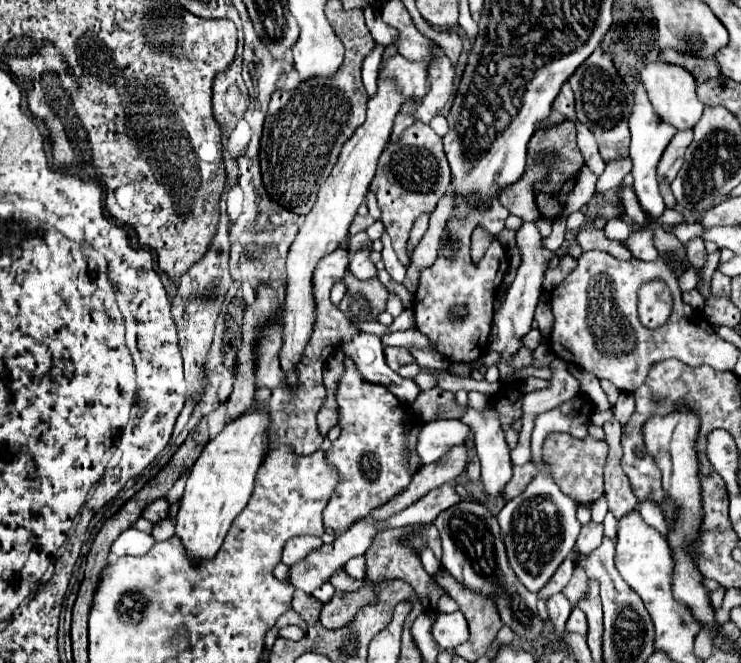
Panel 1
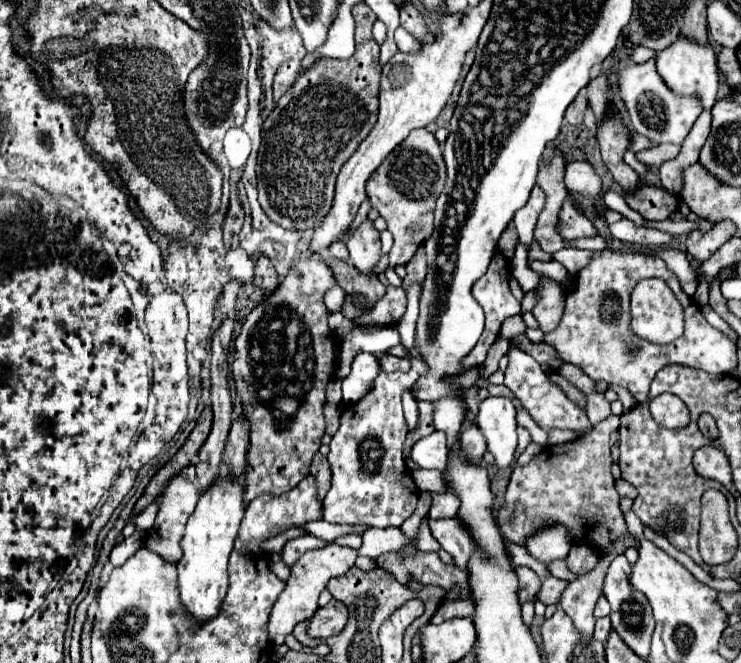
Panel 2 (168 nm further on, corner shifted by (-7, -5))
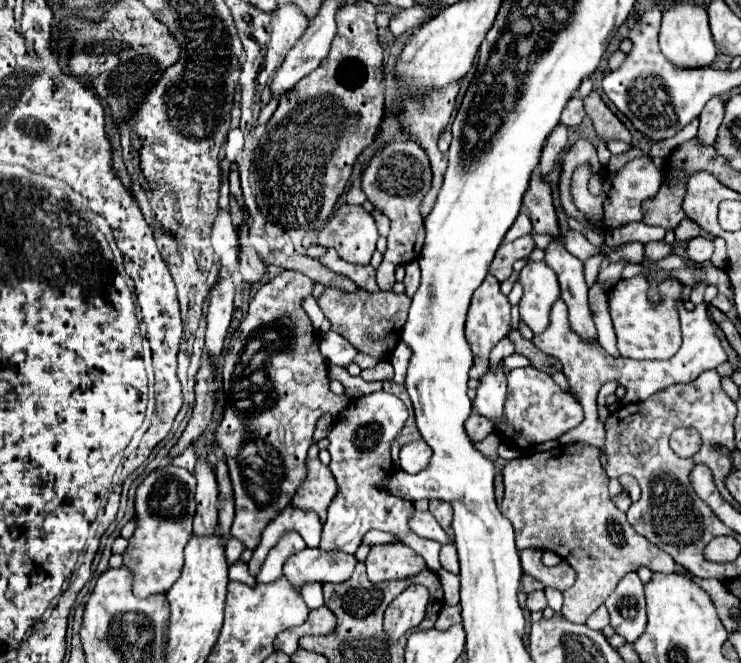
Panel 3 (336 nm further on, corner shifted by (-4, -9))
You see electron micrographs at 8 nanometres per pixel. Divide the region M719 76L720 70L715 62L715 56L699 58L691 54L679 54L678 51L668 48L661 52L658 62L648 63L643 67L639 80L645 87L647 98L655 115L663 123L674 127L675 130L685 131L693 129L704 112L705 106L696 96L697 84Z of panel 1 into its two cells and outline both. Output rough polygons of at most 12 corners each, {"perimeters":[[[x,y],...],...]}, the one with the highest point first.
{"perimeters":[[[668,48],[659,60],[683,67],[697,84],[720,76],[715,56],[699,58]],[[662,60],[639,80],[655,115],[677,131],[693,129],[705,106],[696,80]]]}

